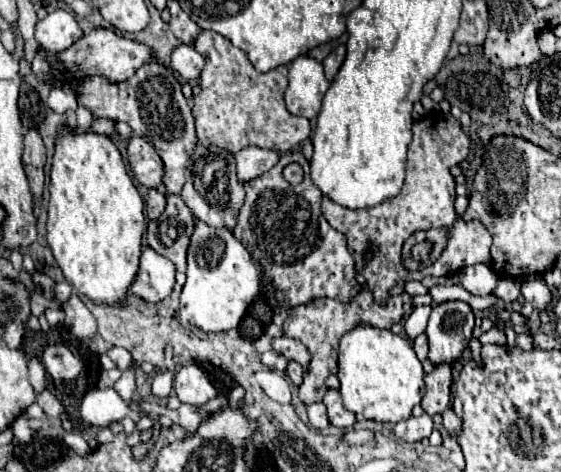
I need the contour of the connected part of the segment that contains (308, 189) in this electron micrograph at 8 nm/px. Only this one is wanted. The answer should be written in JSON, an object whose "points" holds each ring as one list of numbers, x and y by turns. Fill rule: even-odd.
{"points":[[300,152,282,154,278,164,272,170,246,182,244,190,246,190,246,200,240,208,234,236,250,250,252,260,256,260,264,268,264,272,272,278,274,286,284,292,284,296,288,300,286,306,300,306,300,304,306,304,320,296,336,298,340,302,350,302,356,298,356,294,360,292,360,284,356,282,354,258,350,256,350,252,346,248,346,236,336,232,334,228,330,228,330,224,326,222,326,218,322,214,322,192,312,184,310,174,308,174,308,160],[292,162,306,164,306,176,296,186,288,184,282,176,284,166,288,166]]}

